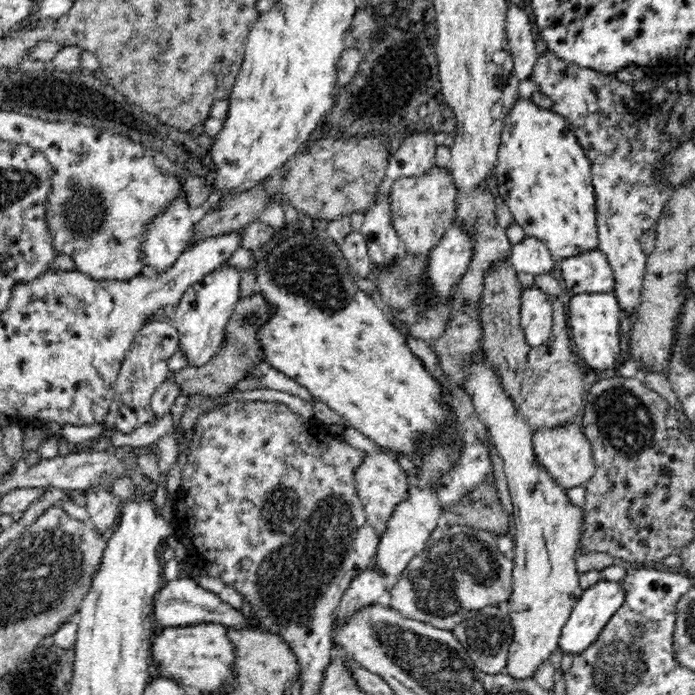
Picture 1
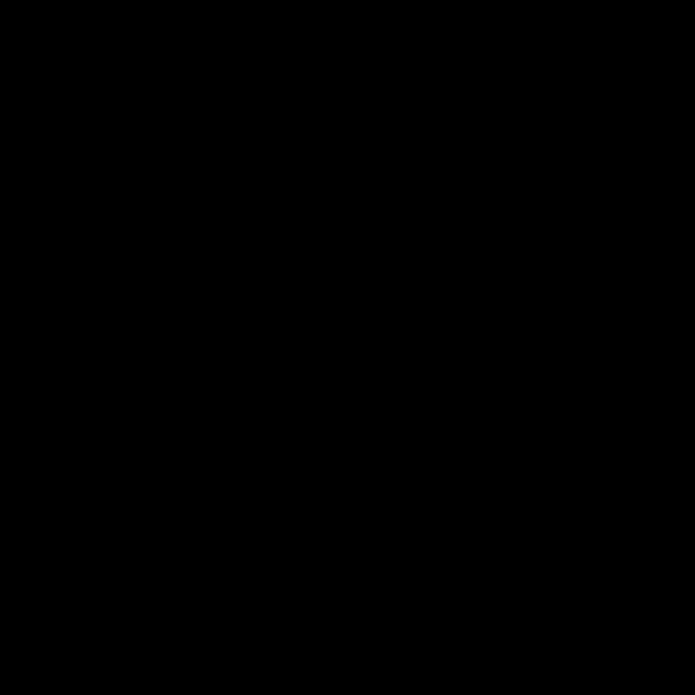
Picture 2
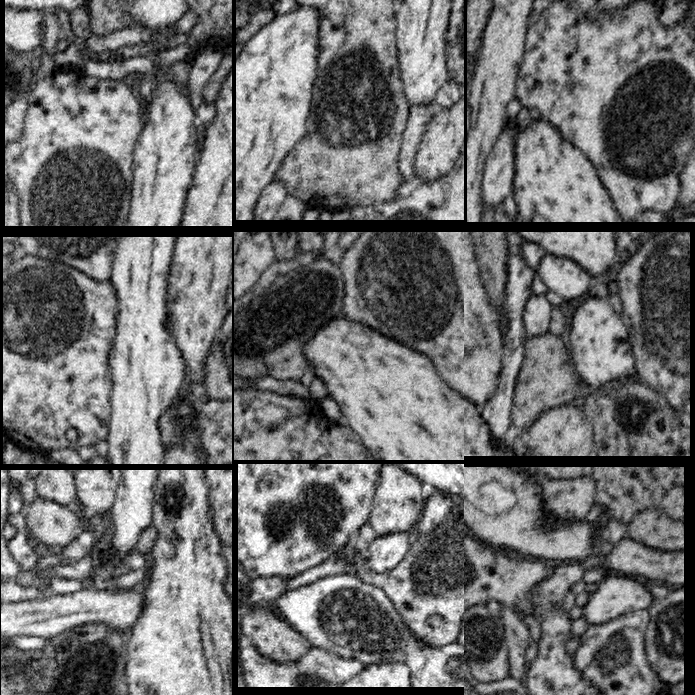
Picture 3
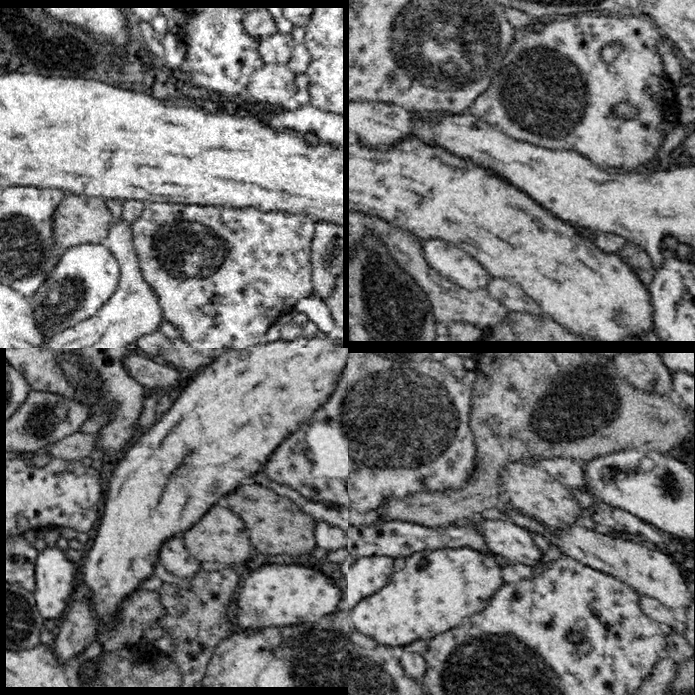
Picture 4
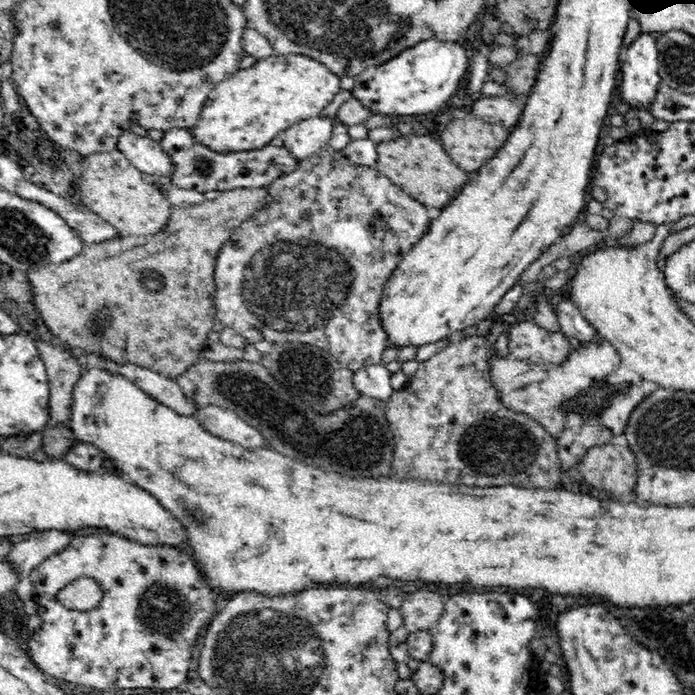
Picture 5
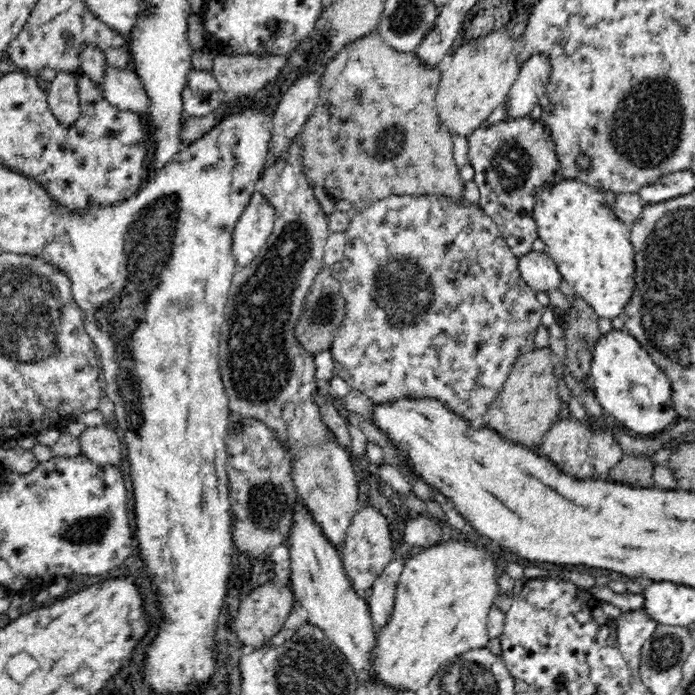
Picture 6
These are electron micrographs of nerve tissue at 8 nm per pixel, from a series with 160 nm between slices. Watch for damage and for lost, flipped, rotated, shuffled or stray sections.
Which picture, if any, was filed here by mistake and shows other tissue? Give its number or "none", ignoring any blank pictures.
none

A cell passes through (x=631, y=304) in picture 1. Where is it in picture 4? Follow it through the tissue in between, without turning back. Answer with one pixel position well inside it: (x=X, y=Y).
(x=555, y=664)

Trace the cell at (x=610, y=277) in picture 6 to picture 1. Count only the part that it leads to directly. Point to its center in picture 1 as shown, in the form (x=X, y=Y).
(x=545, y=179)

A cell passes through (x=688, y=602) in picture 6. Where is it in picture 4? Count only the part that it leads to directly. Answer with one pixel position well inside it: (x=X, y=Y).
(x=54, y=575)

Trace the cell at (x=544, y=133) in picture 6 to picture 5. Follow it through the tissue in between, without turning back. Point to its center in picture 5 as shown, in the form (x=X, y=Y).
(x=195, y=168)

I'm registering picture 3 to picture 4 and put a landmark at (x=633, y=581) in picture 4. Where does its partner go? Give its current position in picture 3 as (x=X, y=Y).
(x=522, y=12)

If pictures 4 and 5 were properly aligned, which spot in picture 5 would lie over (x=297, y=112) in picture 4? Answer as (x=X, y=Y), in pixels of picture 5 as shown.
(x=405, y=587)

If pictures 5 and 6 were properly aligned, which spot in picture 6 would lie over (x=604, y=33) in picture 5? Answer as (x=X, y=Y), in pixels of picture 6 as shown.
(x=694, y=559)

